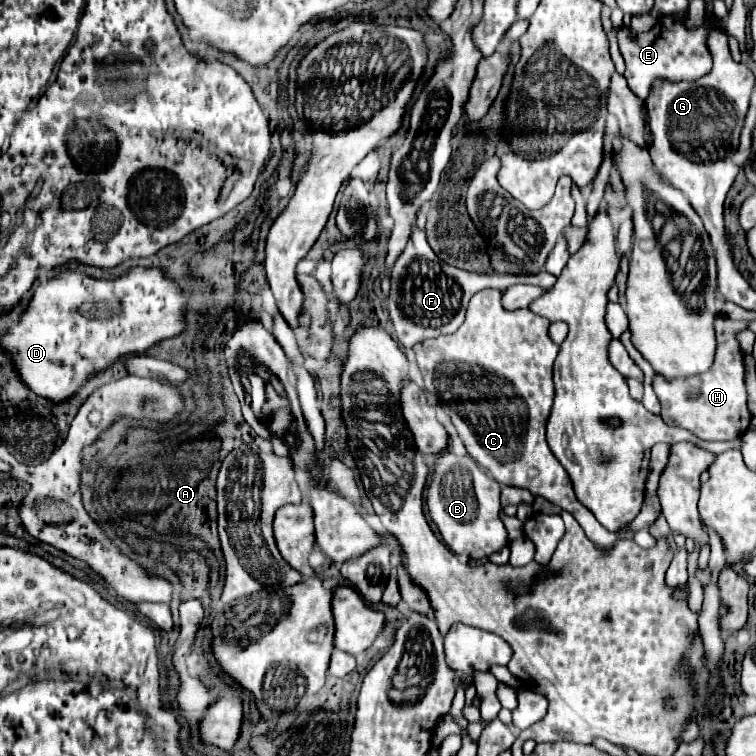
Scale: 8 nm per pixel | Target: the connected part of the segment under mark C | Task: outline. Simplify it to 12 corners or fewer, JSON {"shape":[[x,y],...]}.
{"shape":[[472,296],[414,348],[468,454],[610,548],[546,444],[546,318]]}

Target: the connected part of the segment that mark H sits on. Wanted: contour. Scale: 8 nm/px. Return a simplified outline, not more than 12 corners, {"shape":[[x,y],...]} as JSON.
{"shape":[[716,320],[712,372],[654,378],[666,424],[700,440],[748,430],[746,320]]}

